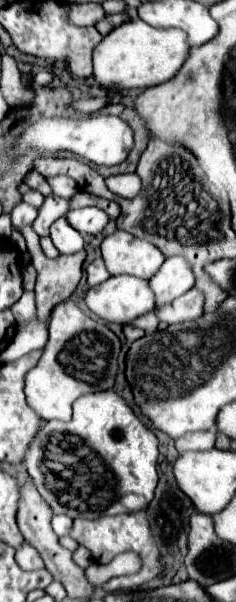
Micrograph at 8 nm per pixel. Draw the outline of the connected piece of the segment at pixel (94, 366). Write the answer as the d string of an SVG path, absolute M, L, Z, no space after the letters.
M71 300L57 304L49 320L49 340L41 360L25 376L27 404L43 420L71 420L71 404L91 392L111 390L117 372L119 338L105 326L83 314Z

